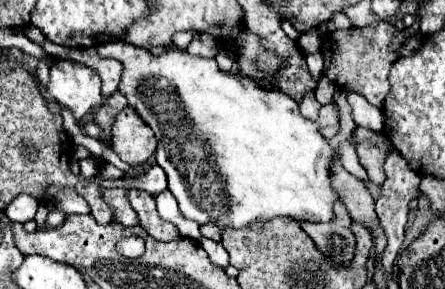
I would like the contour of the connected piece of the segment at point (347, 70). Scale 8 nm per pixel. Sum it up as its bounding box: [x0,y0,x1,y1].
[324,21,406,109]

